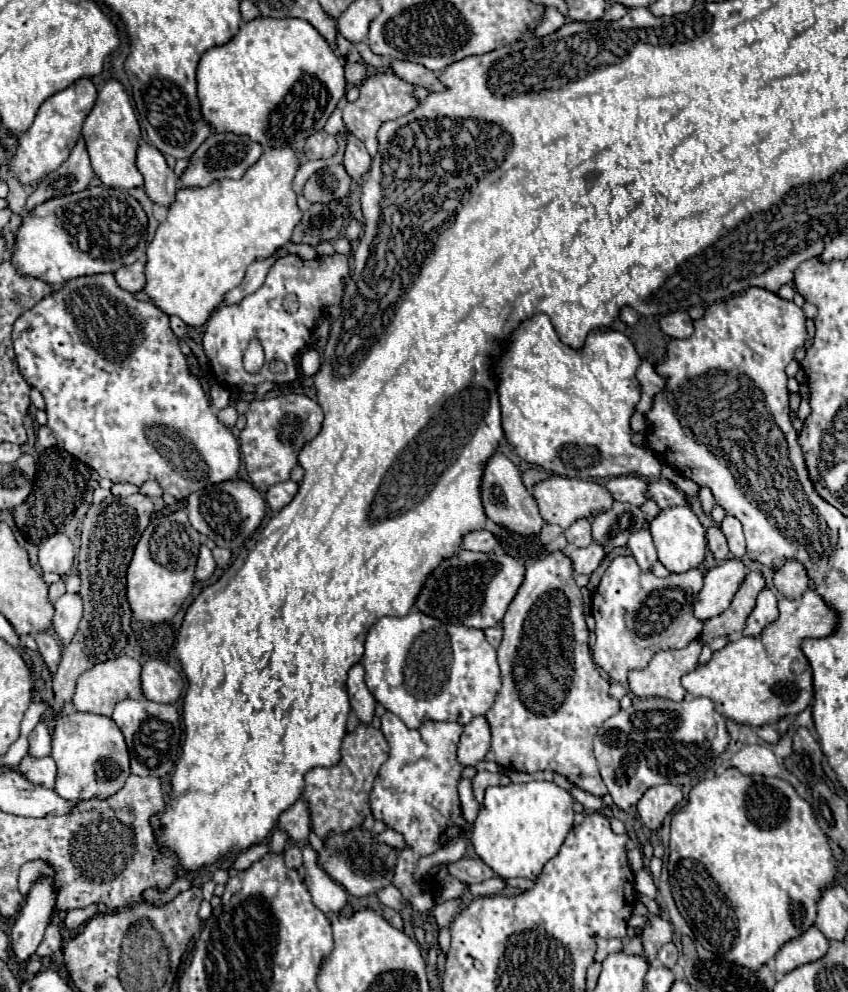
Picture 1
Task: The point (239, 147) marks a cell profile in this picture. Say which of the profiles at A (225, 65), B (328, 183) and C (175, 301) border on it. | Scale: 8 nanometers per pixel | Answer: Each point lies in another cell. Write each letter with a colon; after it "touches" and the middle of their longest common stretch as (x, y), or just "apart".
A: touches (241, 134)
B: apart
C: touches (226, 177)

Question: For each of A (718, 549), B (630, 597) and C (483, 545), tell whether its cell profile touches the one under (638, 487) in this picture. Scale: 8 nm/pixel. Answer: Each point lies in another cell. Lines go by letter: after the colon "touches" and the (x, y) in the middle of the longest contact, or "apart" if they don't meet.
A: apart
B: apart
C: apart

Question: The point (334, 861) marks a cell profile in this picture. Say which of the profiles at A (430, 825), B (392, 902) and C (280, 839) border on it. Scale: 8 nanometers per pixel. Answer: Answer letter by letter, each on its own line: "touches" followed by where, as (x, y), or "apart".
A: touches (395, 866)
B: touches (383, 887)
C: apart

